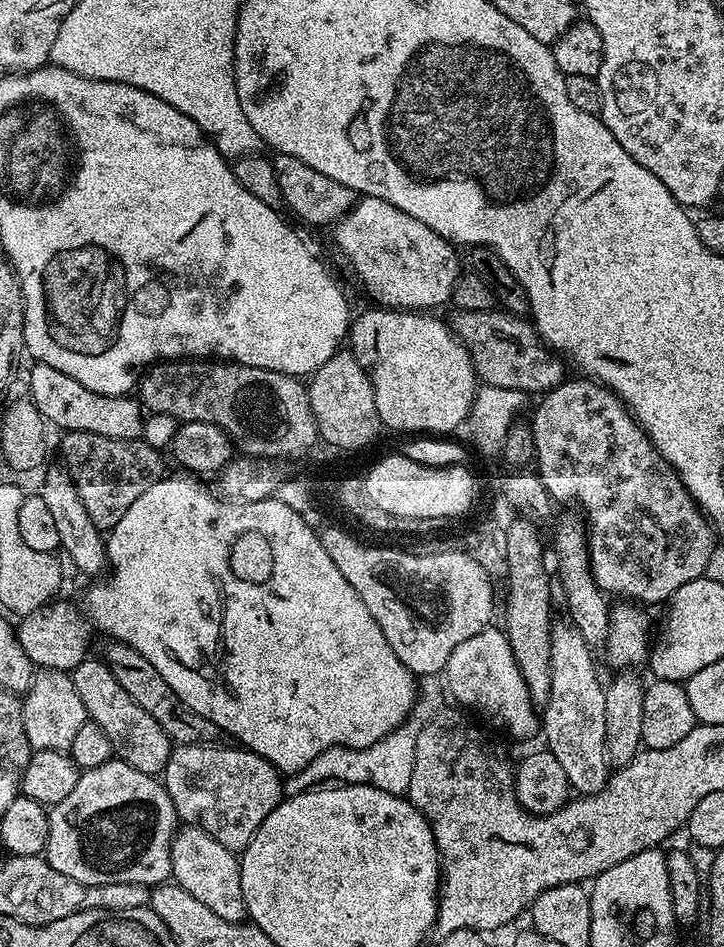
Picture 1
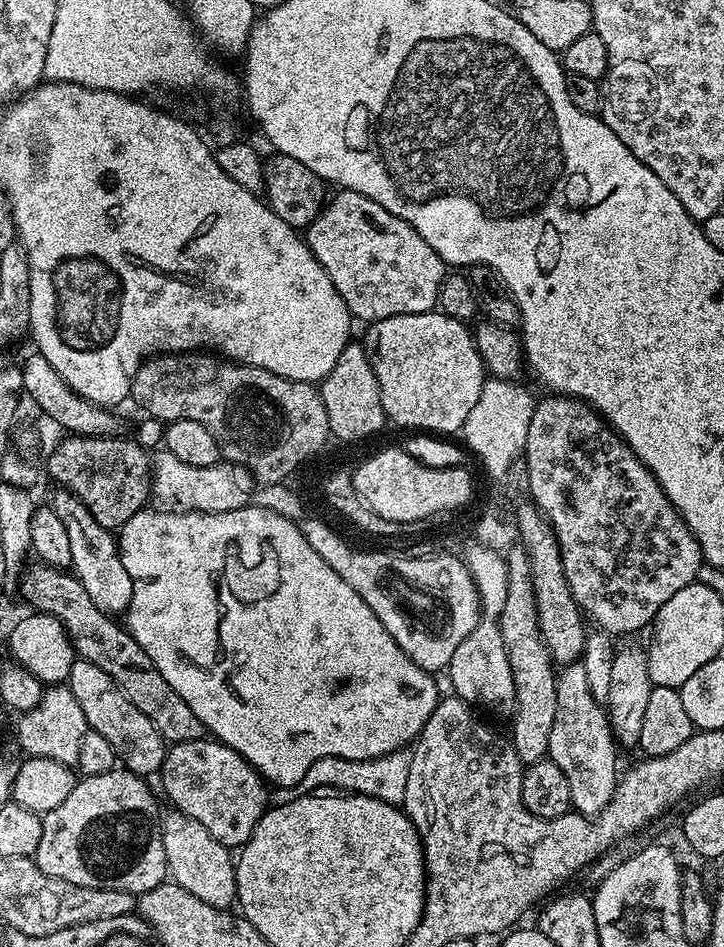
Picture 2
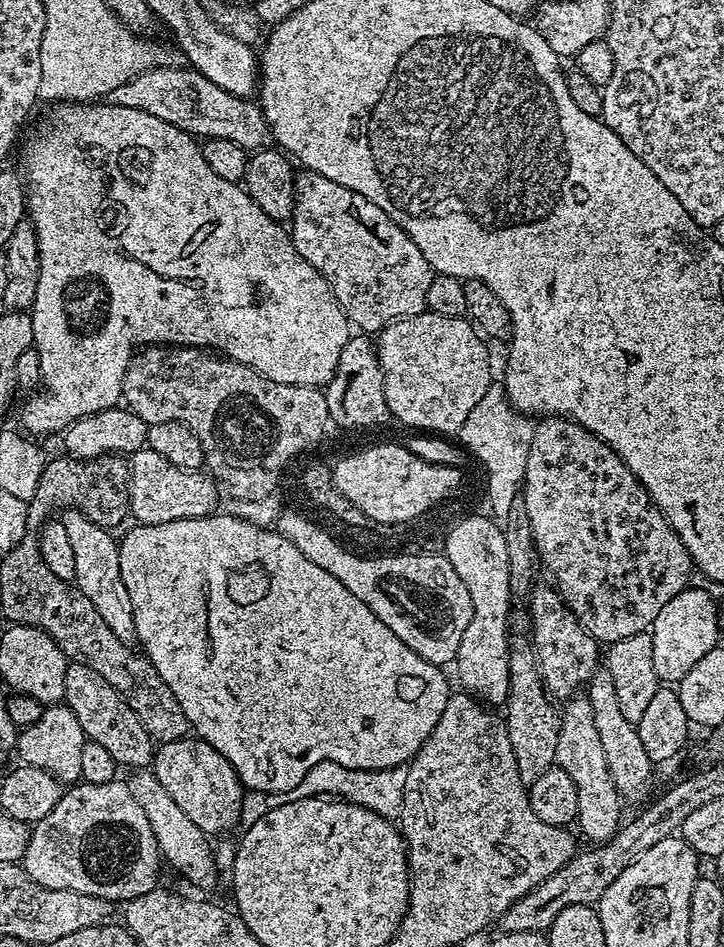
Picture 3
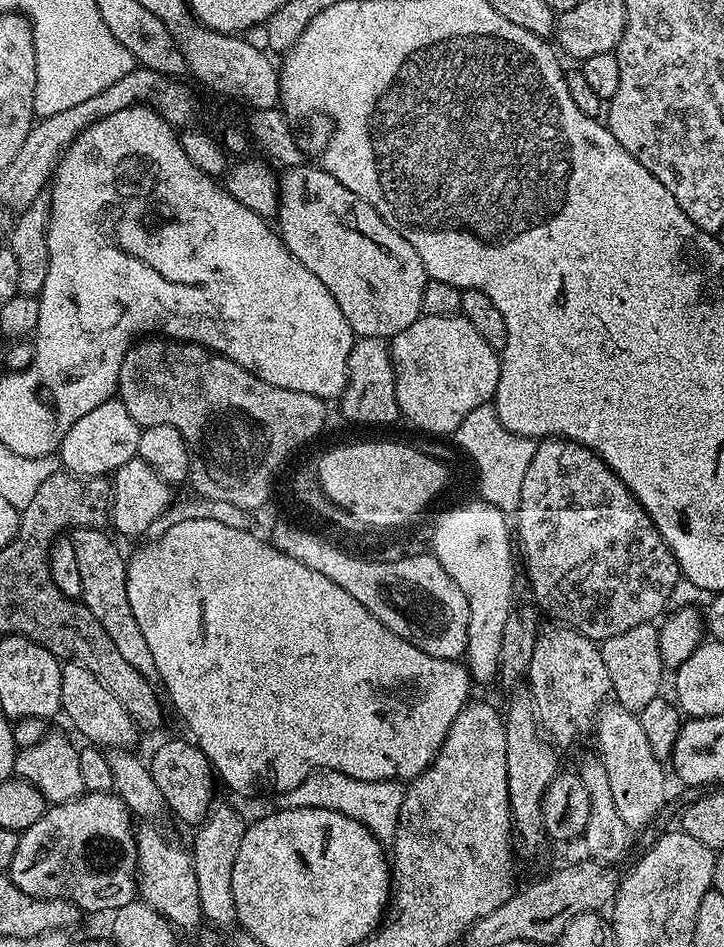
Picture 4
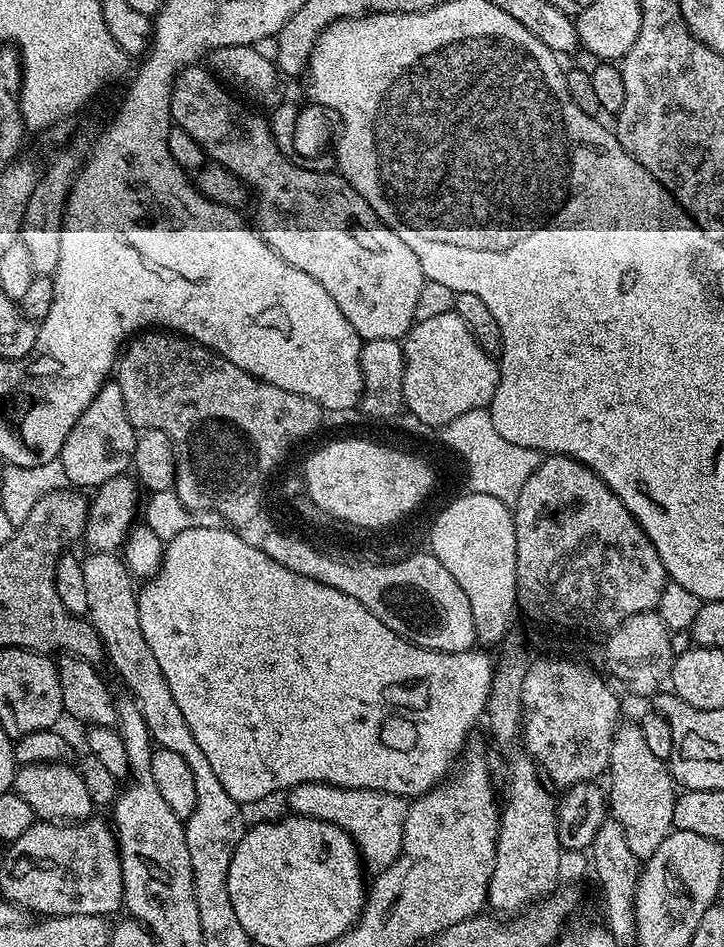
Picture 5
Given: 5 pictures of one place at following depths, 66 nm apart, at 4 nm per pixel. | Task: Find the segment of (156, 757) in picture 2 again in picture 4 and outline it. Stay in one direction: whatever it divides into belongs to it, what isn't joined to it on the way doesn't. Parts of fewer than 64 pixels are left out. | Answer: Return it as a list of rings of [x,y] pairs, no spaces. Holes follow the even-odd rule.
[[[65,663],[62,667],[62,702],[60,712],[68,715],[68,720],[85,736],[87,743],[92,746],[99,746],[104,750],[128,750],[133,747],[136,740],[138,725],[132,715],[86,670],[81,664]]]

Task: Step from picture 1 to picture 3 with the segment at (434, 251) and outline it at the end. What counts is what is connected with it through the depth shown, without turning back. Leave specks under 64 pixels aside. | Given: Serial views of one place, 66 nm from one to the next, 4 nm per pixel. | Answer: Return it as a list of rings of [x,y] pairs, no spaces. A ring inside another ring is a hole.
[[[304,170],[301,173],[296,176],[296,205],[290,235],[296,252],[326,278],[338,306],[342,306],[348,316],[349,325],[356,327],[357,324],[360,327],[357,329],[364,334],[378,334],[385,324],[422,314],[428,307],[426,294],[434,273],[406,230],[399,228],[379,206],[374,206],[374,202],[362,198],[362,194],[354,194],[354,190],[346,190],[346,186],[338,186],[338,182],[330,182],[330,178],[322,178],[317,172]]]

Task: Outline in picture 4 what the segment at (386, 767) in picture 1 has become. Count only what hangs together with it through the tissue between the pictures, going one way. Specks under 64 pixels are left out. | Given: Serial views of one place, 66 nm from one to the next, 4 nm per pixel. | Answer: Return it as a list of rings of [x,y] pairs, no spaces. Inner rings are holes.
[[[325,768],[312,772],[302,783],[288,792],[275,793],[275,807],[281,808],[325,808],[341,812],[370,830],[381,842],[391,841],[396,835],[400,811],[404,801],[405,785],[399,780],[355,780],[338,770]]]

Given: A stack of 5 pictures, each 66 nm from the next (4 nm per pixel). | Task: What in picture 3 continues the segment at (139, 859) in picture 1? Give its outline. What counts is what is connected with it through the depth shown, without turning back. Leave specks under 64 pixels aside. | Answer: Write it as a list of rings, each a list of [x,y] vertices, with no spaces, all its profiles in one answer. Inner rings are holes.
[[[117,778],[101,784],[80,782],[75,786],[69,787],[61,795],[58,806],[54,806],[54,810],[50,810],[50,814],[46,814],[46,818],[42,818],[36,824],[31,825],[31,829],[30,842],[26,846],[22,867],[31,880],[38,882],[38,886],[46,886],[50,890],[74,890],[78,894],[90,894],[91,896],[97,896],[100,900],[113,902],[127,902],[138,898],[142,894],[150,894],[158,886],[159,880],[156,879],[160,876],[160,868],[162,869],[160,847],[154,838],[154,830],[150,830],[150,818],[146,818],[146,813],[142,811],[142,806],[138,806],[138,802],[134,799],[134,794],[130,794],[128,785],[123,779]]]

